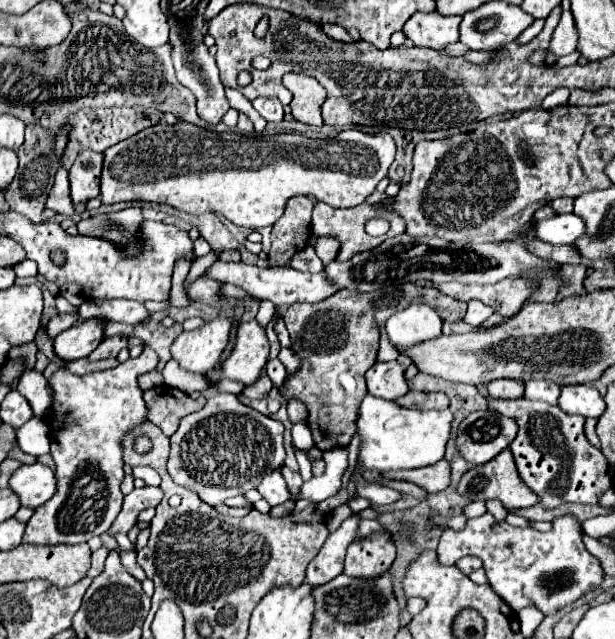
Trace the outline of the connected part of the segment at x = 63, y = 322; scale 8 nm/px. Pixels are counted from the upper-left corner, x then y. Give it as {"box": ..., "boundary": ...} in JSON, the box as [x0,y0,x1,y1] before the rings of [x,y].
{"box":[46,314,78,338],"boundary":[[[60,314],[60,316],[56,316],[56,318],[52,318],[52,320],[48,322],[48,326],[46,326],[46,336],[48,336],[48,338],[56,338],[58,332],[74,326],[76,322],[78,322],[78,314]]]}

